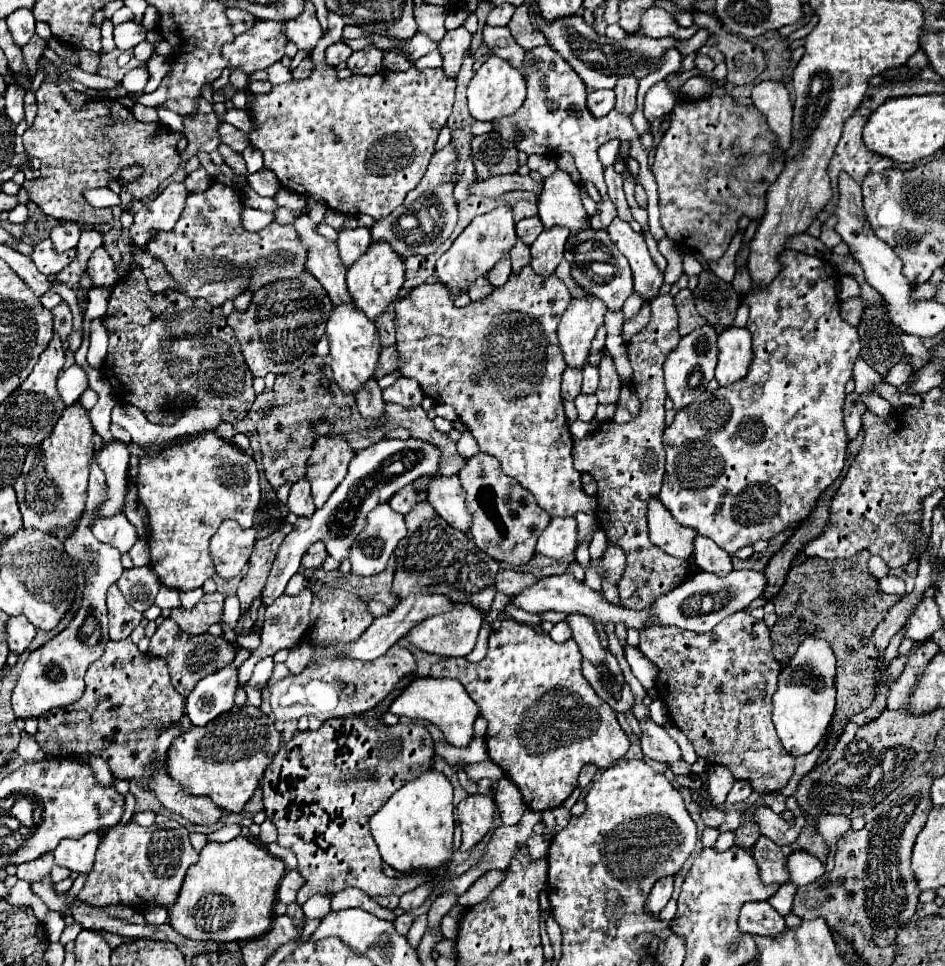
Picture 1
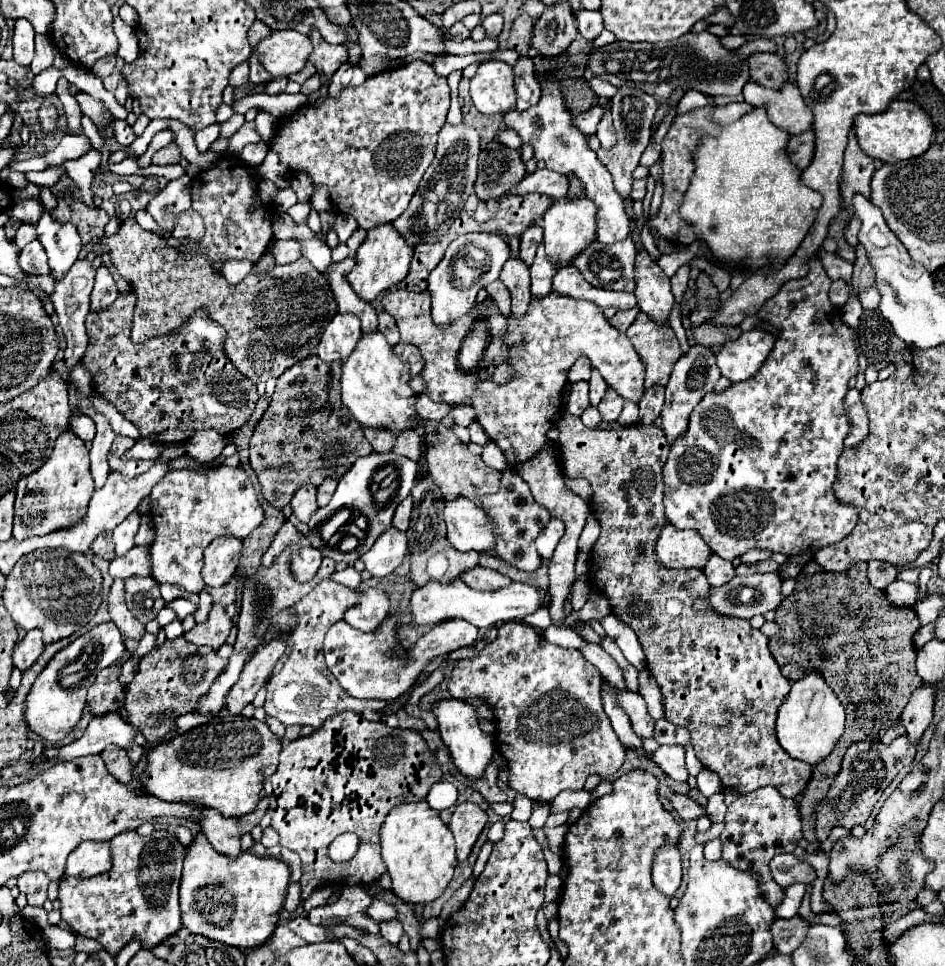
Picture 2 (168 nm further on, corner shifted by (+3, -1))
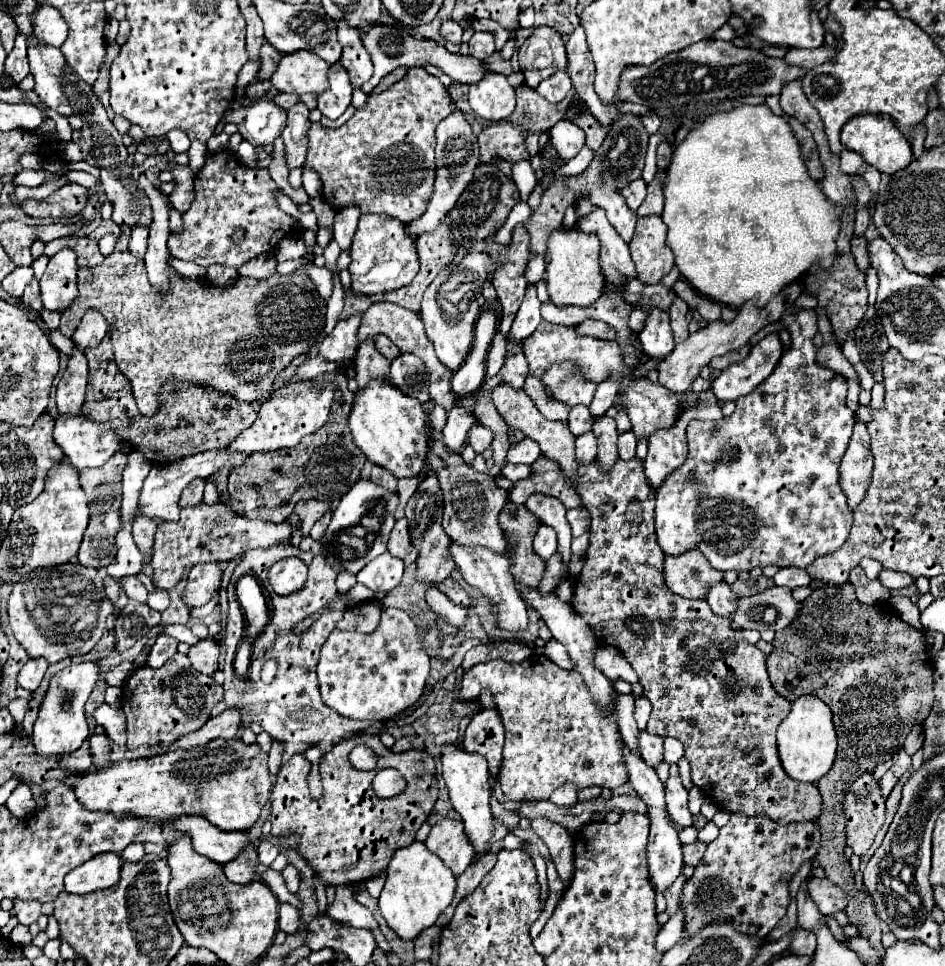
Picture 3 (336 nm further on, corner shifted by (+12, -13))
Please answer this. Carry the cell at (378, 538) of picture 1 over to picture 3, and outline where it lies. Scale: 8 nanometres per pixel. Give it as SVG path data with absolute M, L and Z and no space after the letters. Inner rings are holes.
M384 552L384 554L376 556L374 560L370 560L356 574L356 578L360 584L364 584L370 590L388 592L400 584L402 572L404 572L404 562L400 558L394 558L392 554Z

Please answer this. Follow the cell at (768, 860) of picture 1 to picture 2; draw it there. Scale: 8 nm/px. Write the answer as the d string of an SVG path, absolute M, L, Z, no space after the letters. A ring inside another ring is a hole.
M777 854L769 866L771 866L771 874L773 874L775 882L783 888L787 888L795 882L813 884L817 878L815 868L811 864L807 864L805 860L797 858L795 854Z

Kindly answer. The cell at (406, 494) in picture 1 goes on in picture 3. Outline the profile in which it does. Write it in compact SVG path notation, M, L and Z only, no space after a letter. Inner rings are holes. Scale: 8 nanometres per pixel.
M406 518L396 520L396 526L394 526L394 530L390 534L390 540L388 540L388 552L394 554L396 558L402 558L404 564L412 564L416 560L418 550L412 548L412 544L410 544L408 520Z

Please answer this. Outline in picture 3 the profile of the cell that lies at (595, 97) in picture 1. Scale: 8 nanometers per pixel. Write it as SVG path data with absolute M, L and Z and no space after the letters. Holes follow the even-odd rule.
M560 120L550 130L550 142L562 160L570 160L572 156L576 156L580 152L580 148L584 146L584 140L586 140L584 130L580 130L570 120Z

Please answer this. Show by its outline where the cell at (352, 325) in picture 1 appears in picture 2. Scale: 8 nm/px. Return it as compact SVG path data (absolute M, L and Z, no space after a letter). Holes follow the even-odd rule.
M381 332L367 334L361 338L355 352L343 362L343 404L363 428L385 428L391 430L393 436L399 436L405 430L413 430L417 426L415 420L419 418L415 408L417 394L411 390L409 380L409 366L393 354L385 336Z

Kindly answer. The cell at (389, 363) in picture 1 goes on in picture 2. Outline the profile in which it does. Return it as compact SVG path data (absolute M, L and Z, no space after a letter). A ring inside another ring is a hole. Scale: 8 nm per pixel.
M399 342L397 346L393 346L393 350L395 350L395 354L397 354L401 360L405 360L405 362L411 366L411 374L413 374L413 376L421 374L425 362L423 362L421 352L419 352L415 346L405 344L405 342Z

